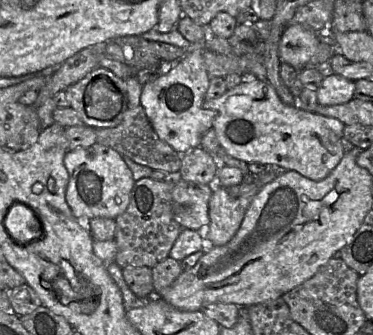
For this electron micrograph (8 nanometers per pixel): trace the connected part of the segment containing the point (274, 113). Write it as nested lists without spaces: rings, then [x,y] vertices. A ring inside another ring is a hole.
[[[255,76],[244,77],[244,81],[217,99],[205,100],[203,107],[217,112],[213,128],[221,148],[246,163],[276,165],[320,181],[334,170],[345,155],[341,141],[344,123],[286,105],[270,83]],[[330,133],[336,135],[335,142],[330,142]]]

